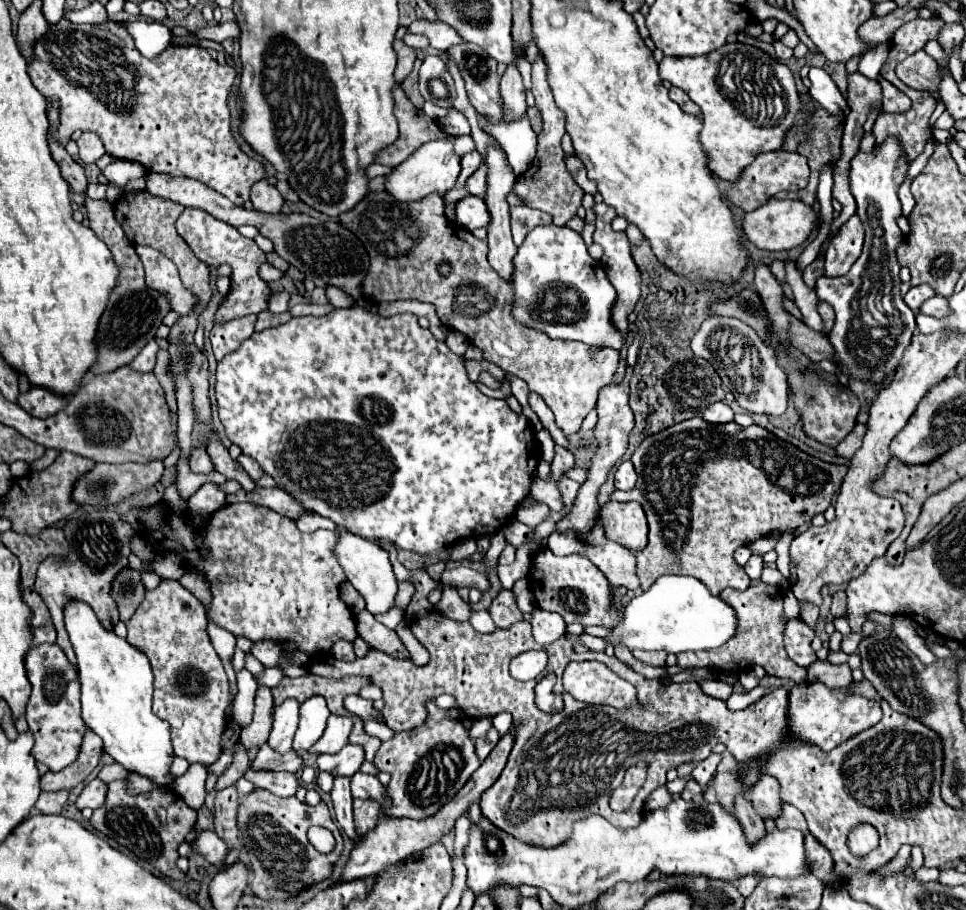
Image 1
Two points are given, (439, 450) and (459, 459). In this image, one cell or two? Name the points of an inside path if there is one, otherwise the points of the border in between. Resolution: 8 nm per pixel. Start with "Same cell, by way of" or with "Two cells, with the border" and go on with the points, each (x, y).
Same cell, by way of (449, 458)

